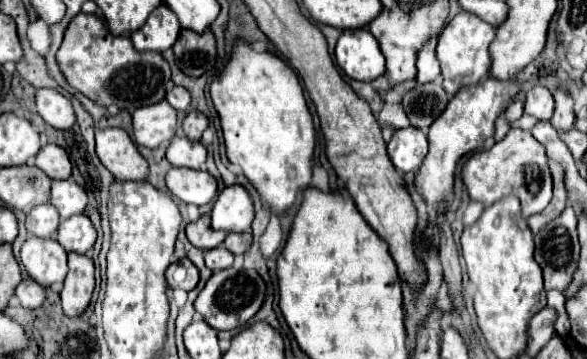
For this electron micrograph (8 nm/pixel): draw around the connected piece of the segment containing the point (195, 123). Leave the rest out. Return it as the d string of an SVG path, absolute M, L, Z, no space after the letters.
M191 109L191 111L185 115L185 119L183 119L183 133L185 133L185 137L191 139L191 141L199 141L199 139L201 139L201 133L207 129L207 125L209 125L207 117L205 117L203 113Z

